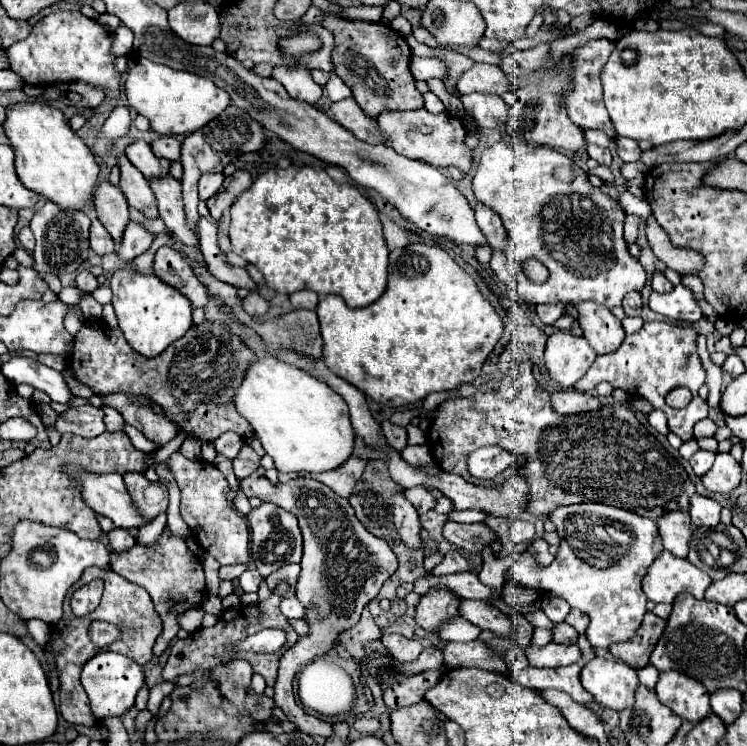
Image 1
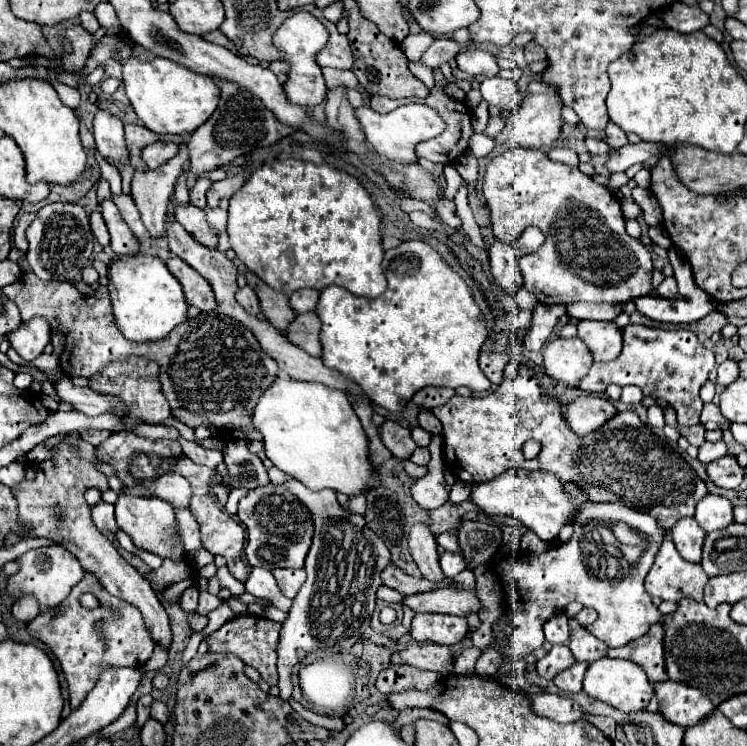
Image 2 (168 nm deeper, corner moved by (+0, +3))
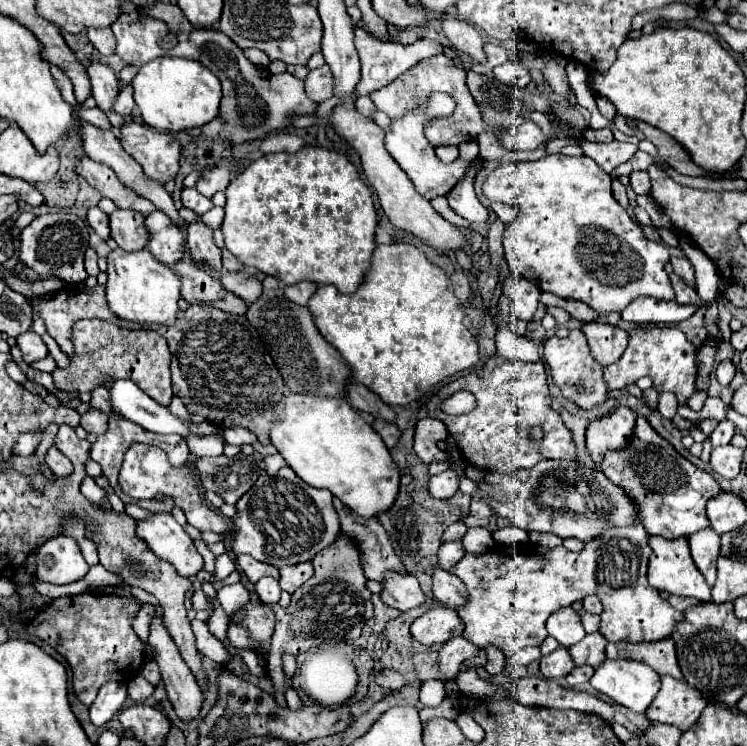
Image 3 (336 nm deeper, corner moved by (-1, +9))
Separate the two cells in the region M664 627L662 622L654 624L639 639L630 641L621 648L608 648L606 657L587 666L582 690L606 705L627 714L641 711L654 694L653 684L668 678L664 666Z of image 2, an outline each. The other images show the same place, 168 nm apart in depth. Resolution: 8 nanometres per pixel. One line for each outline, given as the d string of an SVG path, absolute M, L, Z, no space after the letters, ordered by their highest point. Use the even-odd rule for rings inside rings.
M662 622L654 624L639 639L630 641L621 648L608 648L609 658L621 658L637 663L652 684L668 678L664 666L664 627Z
M609 656L588 664L582 690L589 697L627 714L645 709L651 697L655 695L653 684L647 680L647 674L637 663L621 658L609 658Z

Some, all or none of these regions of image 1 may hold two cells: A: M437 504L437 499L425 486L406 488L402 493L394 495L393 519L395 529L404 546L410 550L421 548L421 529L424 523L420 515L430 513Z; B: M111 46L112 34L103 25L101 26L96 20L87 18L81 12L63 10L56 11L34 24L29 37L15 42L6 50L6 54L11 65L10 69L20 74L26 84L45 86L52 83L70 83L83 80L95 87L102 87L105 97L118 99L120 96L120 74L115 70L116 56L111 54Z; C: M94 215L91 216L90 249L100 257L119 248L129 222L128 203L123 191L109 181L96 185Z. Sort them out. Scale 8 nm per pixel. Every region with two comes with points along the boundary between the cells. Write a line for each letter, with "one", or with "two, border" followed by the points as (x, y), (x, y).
A: two, border (403, 492), (404, 497), (420, 514)
B: one
C: two, border (94, 214), (112, 238), (116, 248)

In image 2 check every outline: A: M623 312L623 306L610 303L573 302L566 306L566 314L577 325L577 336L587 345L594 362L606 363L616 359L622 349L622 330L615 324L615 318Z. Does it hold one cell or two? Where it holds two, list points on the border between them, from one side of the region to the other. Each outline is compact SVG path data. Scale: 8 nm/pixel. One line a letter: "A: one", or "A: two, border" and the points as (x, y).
A: two, border (613, 320), (582, 319), (575, 322)

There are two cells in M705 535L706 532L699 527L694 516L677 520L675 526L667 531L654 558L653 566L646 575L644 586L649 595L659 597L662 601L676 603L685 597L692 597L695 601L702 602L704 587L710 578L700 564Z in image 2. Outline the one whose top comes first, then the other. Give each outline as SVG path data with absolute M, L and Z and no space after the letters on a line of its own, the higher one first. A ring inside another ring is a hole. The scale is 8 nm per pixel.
M694 516L680 518L671 530L667 531L675 548L683 559L692 563L700 563L702 547L706 532L699 527Z
M666 535L646 575L644 586L649 595L662 601L678 603L680 599L692 597L702 602L709 578L700 563L683 559L670 536Z

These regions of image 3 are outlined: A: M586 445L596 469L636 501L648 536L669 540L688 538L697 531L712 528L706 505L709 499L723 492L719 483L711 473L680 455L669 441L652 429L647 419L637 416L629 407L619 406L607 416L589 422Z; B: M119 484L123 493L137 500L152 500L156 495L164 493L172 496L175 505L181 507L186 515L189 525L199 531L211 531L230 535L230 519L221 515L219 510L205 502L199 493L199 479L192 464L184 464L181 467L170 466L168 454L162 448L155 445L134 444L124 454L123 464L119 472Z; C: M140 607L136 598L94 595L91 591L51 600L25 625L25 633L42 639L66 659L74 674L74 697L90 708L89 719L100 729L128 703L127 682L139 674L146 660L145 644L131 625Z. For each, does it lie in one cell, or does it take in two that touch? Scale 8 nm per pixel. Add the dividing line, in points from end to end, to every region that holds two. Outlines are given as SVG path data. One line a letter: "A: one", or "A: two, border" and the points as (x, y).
A: two, border (637, 416), (632, 437), (628, 444), (624, 448), (611, 451), (598, 465)
B: one
C: two, border (126, 684), (112, 679), (109, 680), (97, 692), (90, 707)

